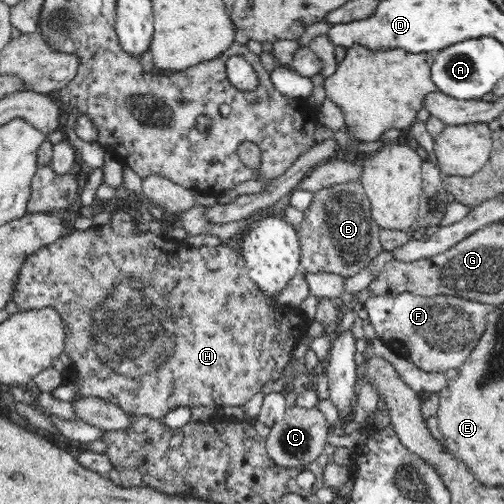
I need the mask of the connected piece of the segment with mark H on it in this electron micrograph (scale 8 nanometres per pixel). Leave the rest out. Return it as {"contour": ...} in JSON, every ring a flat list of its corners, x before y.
{"contour":[[116,208,111,214,110,222,105,225,91,226,87,230,75,229,68,236,40,248,26,256,20,272,14,278,14,292,12,301,16,304,18,311,38,310,52,307,62,319,66,338,64,338,64,350,62,352,72,359,69,367,65,385,74,389,72,404,80,399,96,397,119,406,123,411,132,415,149,416,153,419,162,419,168,412,175,408,193,406,240,406,246,404,258,390,271,382,272,372,280,370,290,362,292,351,305,333,309,321,300,312,300,309,290,306,272,308,273,301,266,297,256,283,252,281,245,267,244,257,240,251,226,244,219,246,202,245,193,247,188,242,168,238,167,236,156,236,152,232,137,232,137,222,134,216]]}

